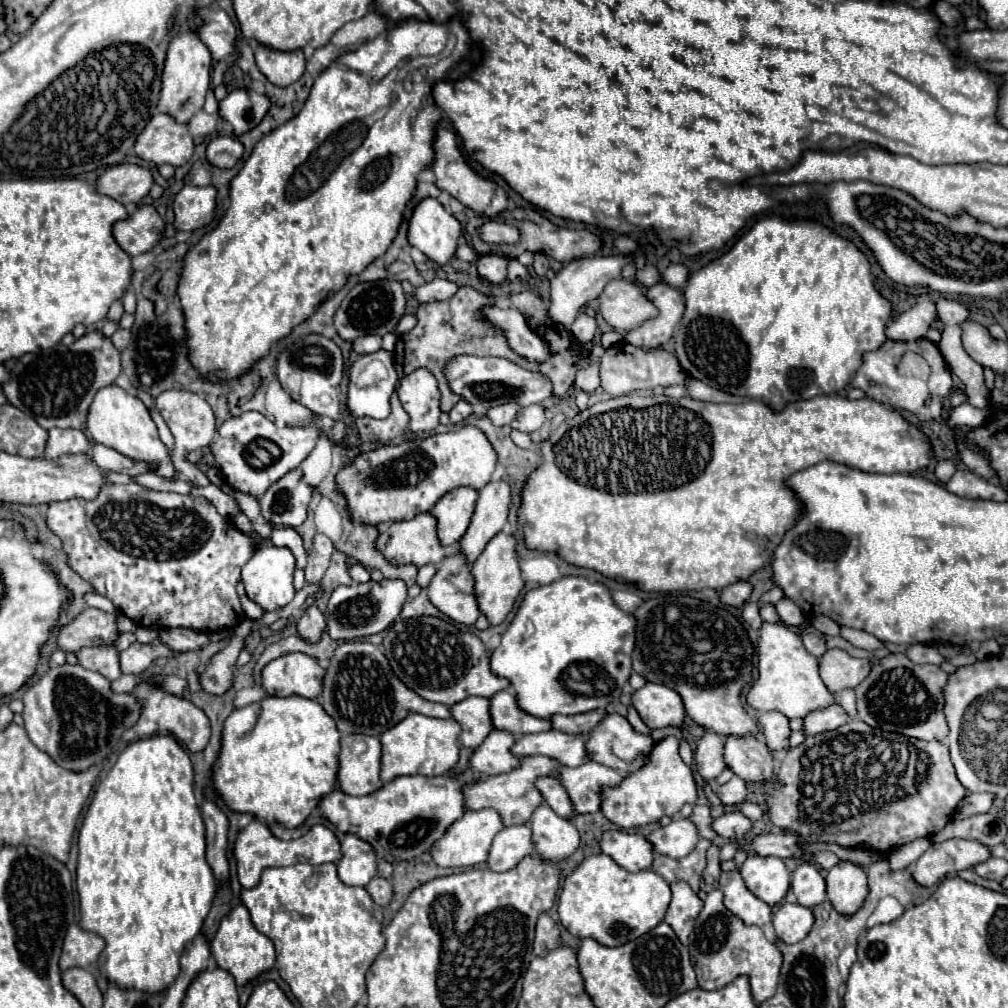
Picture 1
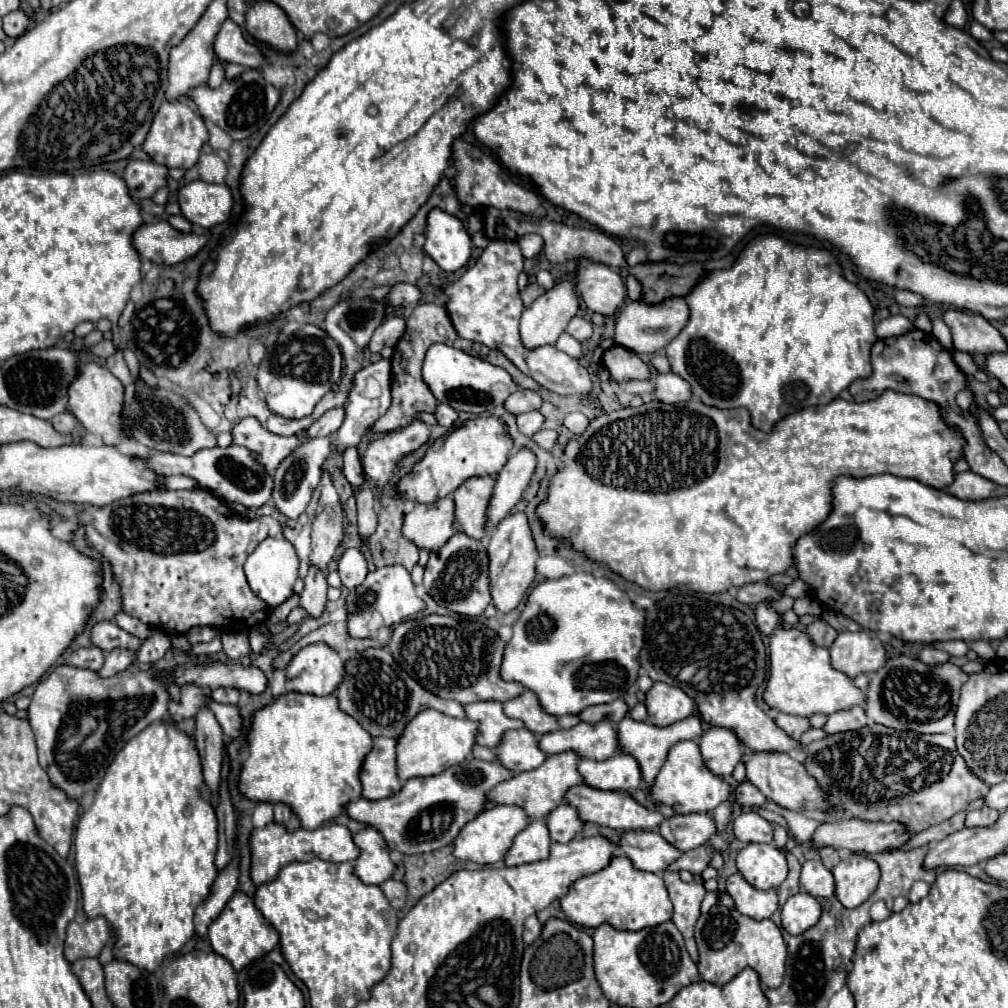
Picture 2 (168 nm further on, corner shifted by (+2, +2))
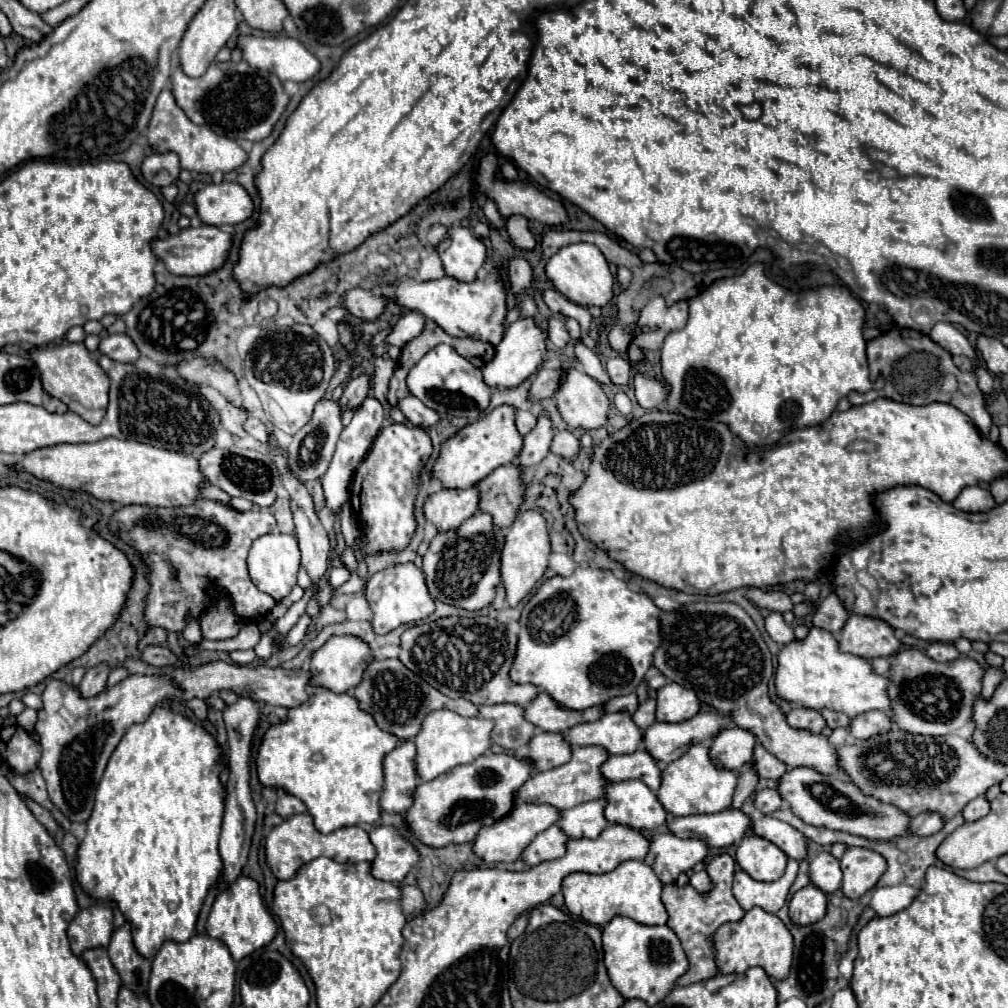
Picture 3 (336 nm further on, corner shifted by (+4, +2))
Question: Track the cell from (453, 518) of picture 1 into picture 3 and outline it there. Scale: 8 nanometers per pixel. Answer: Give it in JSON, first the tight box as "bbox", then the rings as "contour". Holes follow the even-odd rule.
{"bbox":[477,464,523,530],"contour":[[[515,464],[501,466],[483,478],[477,488],[477,512],[491,514],[493,526],[507,530],[513,524],[517,508],[523,500],[523,480],[519,478],[519,468]]]}

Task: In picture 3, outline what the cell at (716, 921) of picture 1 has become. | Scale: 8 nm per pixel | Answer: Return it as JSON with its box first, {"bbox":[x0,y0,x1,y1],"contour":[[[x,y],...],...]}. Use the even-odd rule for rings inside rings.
{"bbox":[713,908,793,980],"contour":[[[753,908],[745,912],[739,922],[725,922],[713,932],[713,948],[715,948],[715,964],[721,974],[745,972],[751,966],[761,966],[769,978],[783,980],[789,974],[789,966],[793,960],[793,936],[783,926],[783,922],[761,908]]]}

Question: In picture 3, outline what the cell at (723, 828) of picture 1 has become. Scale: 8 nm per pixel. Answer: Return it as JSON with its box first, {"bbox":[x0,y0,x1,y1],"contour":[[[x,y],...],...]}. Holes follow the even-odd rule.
{"bbox":[751,816,807,860],"contour":[[[763,816],[753,822],[751,830],[755,836],[761,836],[761,838],[773,842],[775,846],[779,846],[789,858],[795,858],[795,860],[805,858],[805,850],[807,850],[805,838],[793,826],[781,822],[773,816]]]}

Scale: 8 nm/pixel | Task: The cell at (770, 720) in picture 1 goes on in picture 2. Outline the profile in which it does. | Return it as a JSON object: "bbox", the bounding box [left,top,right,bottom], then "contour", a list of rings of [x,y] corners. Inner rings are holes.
{"bbox":[775,712,811,740],"contour":[[[779,712],[777,718],[775,718],[775,724],[779,728],[783,728],[791,738],[799,740],[803,732],[807,732],[811,728],[809,724],[809,718],[801,718],[801,716],[793,716],[793,714],[785,714],[785,712]]]}

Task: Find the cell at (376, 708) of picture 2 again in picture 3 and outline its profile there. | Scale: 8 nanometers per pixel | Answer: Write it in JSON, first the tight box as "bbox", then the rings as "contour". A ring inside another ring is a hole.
{"bbox":[353,658,477,740],"contour":[[[387,658],[387,660],[373,660],[369,662],[369,666],[363,672],[361,682],[353,688],[353,696],[359,702],[359,708],[365,710],[367,714],[371,714],[377,722],[377,726],[401,740],[411,740],[417,736],[419,728],[421,728],[421,720],[439,708],[447,708],[453,710],[461,716],[477,716],[477,706],[471,704],[465,698],[459,700],[451,700],[445,694],[437,692],[433,686],[419,682],[413,676],[413,672],[409,672],[397,658]]]}

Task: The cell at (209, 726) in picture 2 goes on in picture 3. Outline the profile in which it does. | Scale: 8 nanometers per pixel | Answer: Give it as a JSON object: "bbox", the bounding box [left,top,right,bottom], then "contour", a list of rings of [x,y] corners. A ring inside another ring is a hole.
{"bbox":[185,700,207,722],"contour":[[[187,700],[185,702],[191,710],[193,710],[193,714],[201,720],[201,722],[207,722],[207,704],[205,704],[205,700]]]}

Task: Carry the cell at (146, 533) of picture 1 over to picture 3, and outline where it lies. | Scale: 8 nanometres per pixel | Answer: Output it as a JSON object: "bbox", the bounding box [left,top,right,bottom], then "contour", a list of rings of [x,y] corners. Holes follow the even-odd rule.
{"bbox":[113,498,277,632],"contour":[[[197,498],[193,504],[177,508],[123,506],[115,512],[113,520],[121,522],[121,540],[127,542],[149,568],[149,592],[143,612],[149,626],[183,632],[187,618],[199,620],[201,612],[219,596],[227,596],[237,618],[245,622],[261,622],[275,606],[269,594],[255,588],[245,562],[253,540],[277,530],[275,516],[269,510],[237,512],[227,504]]]}

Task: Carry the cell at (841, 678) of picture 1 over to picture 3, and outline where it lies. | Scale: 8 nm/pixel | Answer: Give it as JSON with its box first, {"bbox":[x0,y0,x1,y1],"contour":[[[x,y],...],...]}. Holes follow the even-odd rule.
{"bbox":[839,614,901,660],"contour":[[[857,614],[849,616],[847,624],[843,626],[843,630],[839,634],[841,652],[849,652],[849,654],[855,654],[855,656],[861,656],[867,660],[873,660],[879,656],[889,658],[899,650],[899,646],[901,646],[901,642],[895,638],[895,632],[893,632],[893,628],[889,628],[889,624],[885,624],[883,620],[877,620],[877,618],[867,618],[867,616],[857,616]]]}

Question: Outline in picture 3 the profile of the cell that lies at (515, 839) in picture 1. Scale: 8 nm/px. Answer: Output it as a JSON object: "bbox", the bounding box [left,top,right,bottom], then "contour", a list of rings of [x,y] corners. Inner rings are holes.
{"bbox":[521,824,567,866],"contour":[[[553,824],[531,840],[531,844],[521,854],[521,860],[527,866],[535,866],[547,860],[557,860],[565,854],[565,842],[567,842],[567,836],[561,832],[557,824]]]}

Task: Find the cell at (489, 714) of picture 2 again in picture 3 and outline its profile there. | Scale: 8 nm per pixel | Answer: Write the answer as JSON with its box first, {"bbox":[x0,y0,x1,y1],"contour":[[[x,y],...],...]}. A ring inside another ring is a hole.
{"bbox":[479,704,537,750],"contour":[[[515,704],[479,706],[479,716],[495,722],[491,740],[505,750],[523,748],[537,732],[537,728],[533,728],[533,724],[523,718],[523,708]]]}

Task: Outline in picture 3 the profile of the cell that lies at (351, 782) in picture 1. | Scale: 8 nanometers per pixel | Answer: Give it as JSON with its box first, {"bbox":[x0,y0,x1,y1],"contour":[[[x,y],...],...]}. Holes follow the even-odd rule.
{"bbox":[379,740,417,814],"contour":[[[407,740],[383,758],[385,784],[379,800],[381,810],[403,814],[409,804],[413,804],[413,788],[417,786],[417,774],[413,764],[415,752],[417,750],[413,740]]]}

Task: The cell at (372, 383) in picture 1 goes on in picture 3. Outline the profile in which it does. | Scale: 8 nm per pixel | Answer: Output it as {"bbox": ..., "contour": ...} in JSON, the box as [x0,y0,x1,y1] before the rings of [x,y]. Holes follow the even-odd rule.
{"bbox":[321,396,385,514],"contour":[[[367,396],[363,400],[363,404],[355,410],[353,420],[343,428],[339,442],[337,442],[337,450],[333,454],[333,460],[329,464],[329,470],[323,474],[321,482],[323,482],[323,490],[325,490],[325,500],[329,510],[335,514],[341,510],[341,504],[349,500],[349,488],[351,488],[351,480],[353,480],[353,472],[357,470],[357,464],[361,464],[361,460],[365,458],[365,452],[369,452],[377,432],[381,430],[385,418],[385,408],[381,406],[381,402],[375,396]]]}

